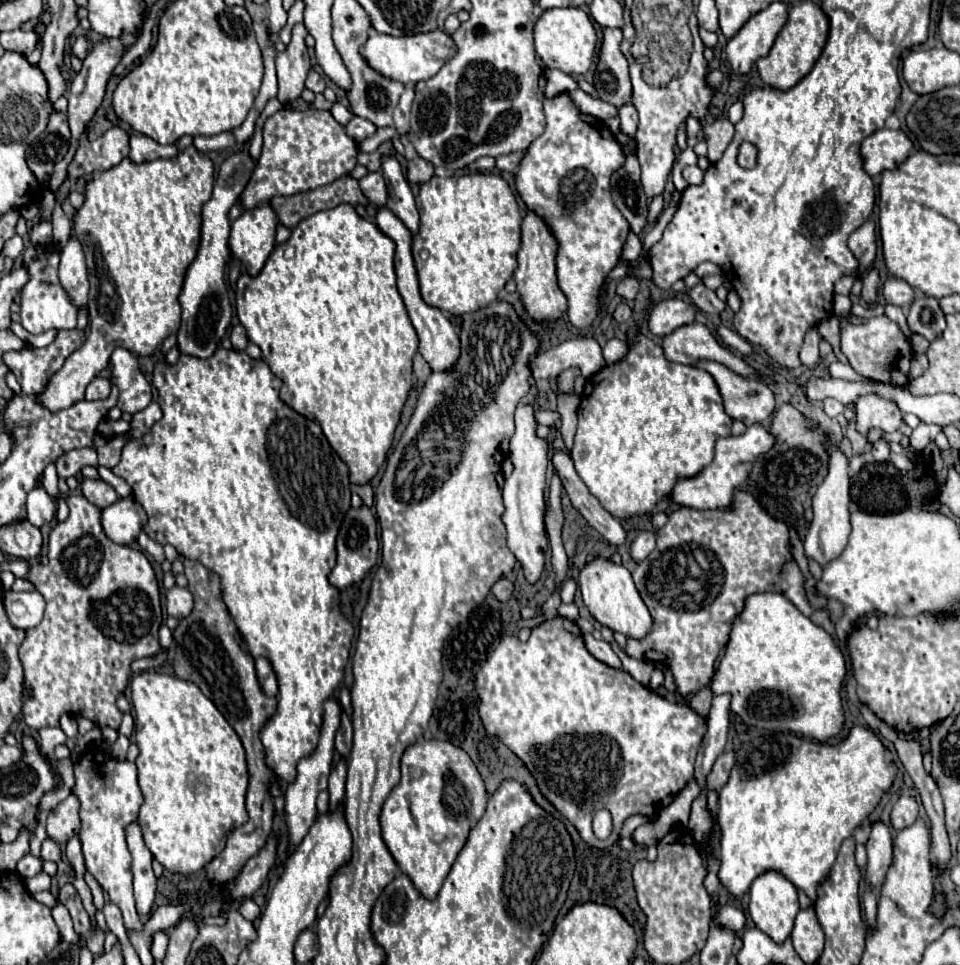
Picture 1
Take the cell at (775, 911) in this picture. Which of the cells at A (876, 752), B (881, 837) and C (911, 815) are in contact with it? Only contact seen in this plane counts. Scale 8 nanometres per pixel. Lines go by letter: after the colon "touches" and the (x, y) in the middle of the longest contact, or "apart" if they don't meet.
A: touches (777, 872)
B: apart
C: apart

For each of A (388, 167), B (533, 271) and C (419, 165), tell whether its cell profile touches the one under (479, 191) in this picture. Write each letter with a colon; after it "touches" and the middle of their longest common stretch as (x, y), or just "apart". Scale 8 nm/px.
A: touches (418, 215)
B: touches (519, 247)
C: touches (430, 178)

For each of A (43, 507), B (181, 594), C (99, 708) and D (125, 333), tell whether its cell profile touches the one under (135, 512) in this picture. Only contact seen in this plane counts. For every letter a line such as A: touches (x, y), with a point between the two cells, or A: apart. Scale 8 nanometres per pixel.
A: apart
B: apart
C: touches (108, 536)
D: apart

